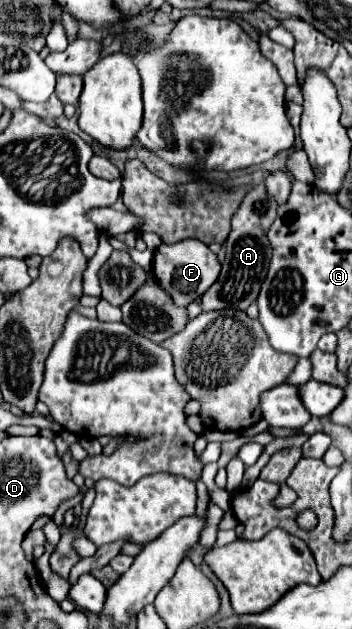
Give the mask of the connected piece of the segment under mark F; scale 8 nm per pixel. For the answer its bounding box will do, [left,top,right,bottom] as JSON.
[151,238,221,308]

